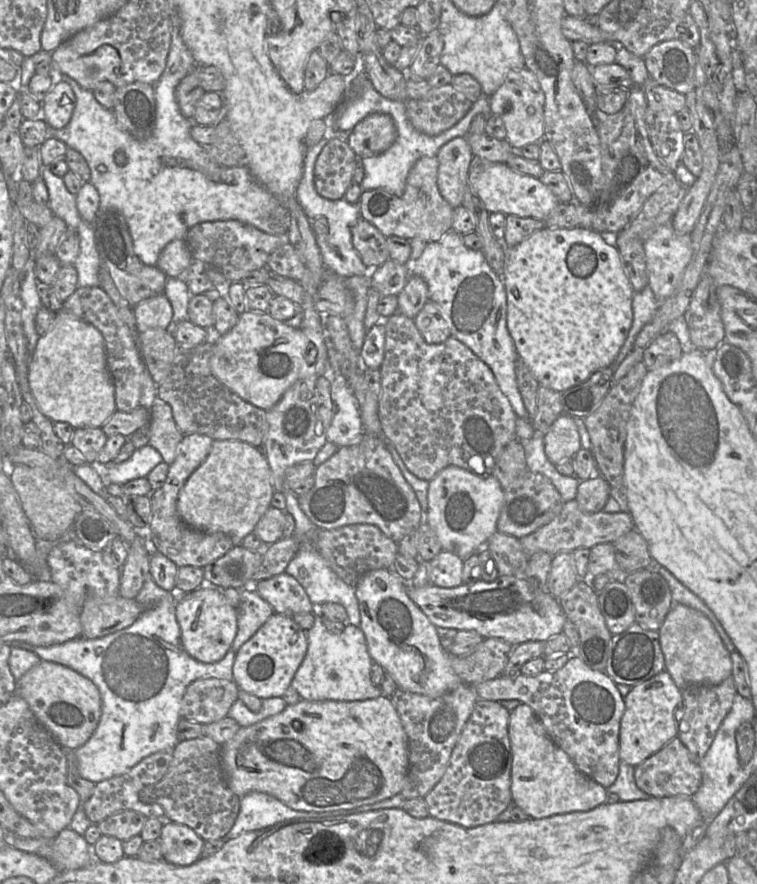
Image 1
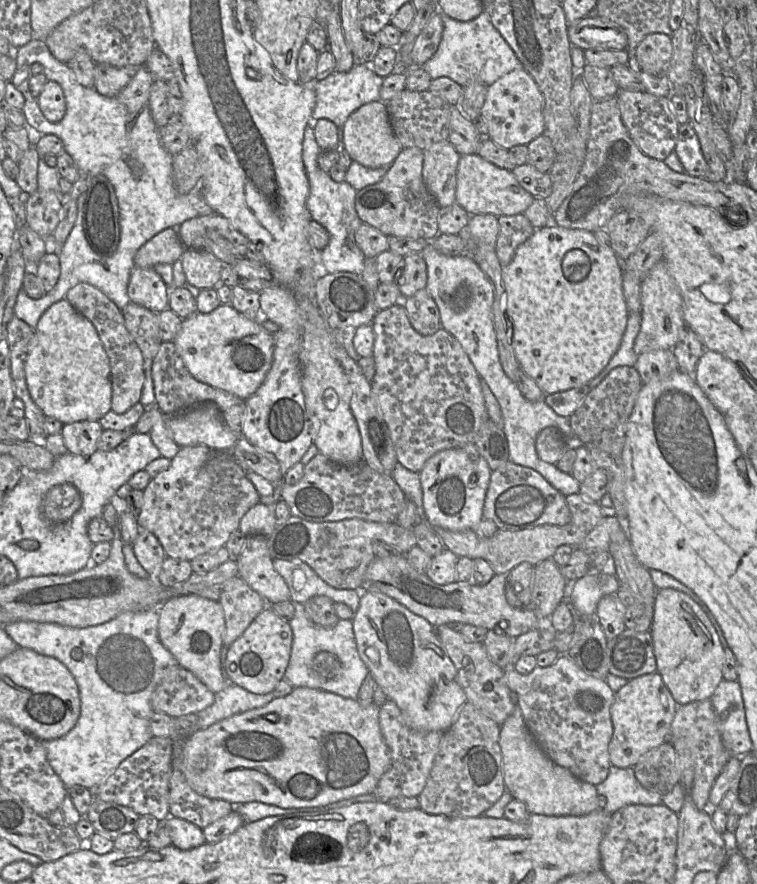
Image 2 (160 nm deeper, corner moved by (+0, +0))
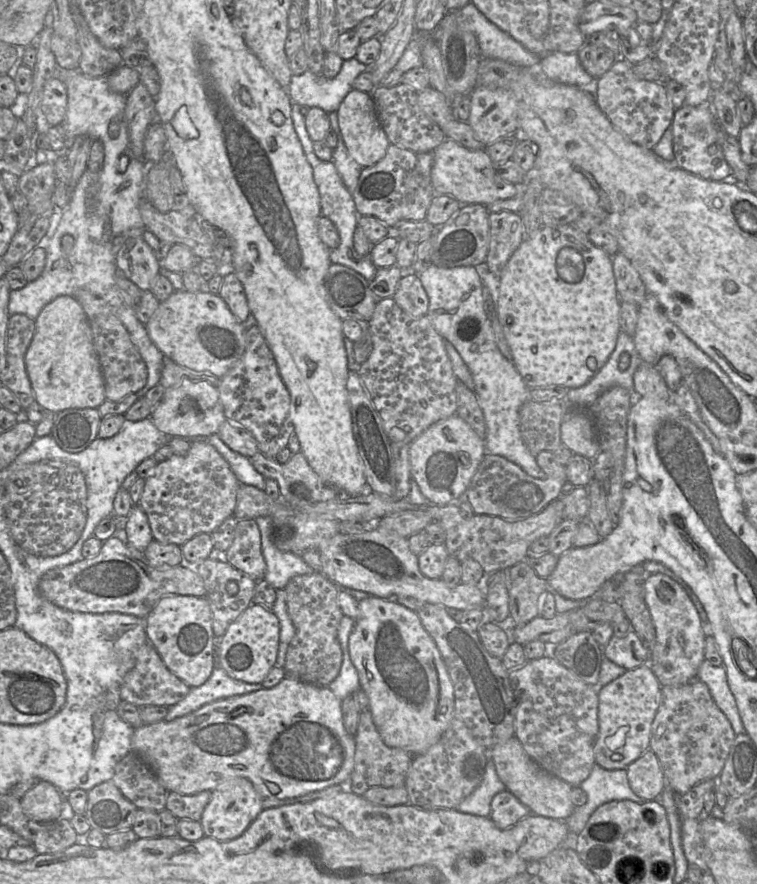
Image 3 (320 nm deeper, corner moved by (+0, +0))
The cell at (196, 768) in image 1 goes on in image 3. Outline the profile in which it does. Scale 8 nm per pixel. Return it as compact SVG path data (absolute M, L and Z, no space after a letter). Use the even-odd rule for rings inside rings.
M201 791L192 795L168 792L165 809L178 819L200 821L202 814L211 800L212 791Z

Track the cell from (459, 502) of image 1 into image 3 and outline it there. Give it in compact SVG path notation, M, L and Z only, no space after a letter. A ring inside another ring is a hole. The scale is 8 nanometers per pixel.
M457 414L429 426L410 444L412 478L432 503L444 506L464 495L486 454L484 440Z

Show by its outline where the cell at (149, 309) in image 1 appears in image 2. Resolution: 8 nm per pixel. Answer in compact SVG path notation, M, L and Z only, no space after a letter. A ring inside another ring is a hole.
M134 266L127 289L130 302L155 313L169 308L169 289L154 268Z

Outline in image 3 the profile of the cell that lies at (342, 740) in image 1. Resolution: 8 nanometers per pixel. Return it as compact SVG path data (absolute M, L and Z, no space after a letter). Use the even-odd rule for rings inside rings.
M285 677L272 688L262 688L255 692L217 700L172 721L166 721L164 719L159 722L145 723L134 729L131 738L131 749L150 766L168 792L192 795L201 791L213 791L221 783L231 778L244 777L251 781L262 798L287 799L319 791L332 785L339 785L347 780L350 781L350 776L354 769L356 747L354 737L355 736L350 735L345 729L341 699L339 699L328 686L310 684L294 678ZM266 781L277 784L280 788L279 793L275 795L272 794L266 785Z

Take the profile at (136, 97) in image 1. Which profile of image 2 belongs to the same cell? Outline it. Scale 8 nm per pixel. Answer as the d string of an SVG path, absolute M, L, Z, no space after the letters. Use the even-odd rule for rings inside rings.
M95 64L94 88L103 96L114 97L130 82L137 70L135 66Z

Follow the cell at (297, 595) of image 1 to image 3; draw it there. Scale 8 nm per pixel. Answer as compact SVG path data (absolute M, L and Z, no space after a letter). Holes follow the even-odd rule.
M239 519L235 529L232 545L225 552L227 561L238 570L246 573L254 580L264 580L267 564L262 553L261 532L256 519Z

